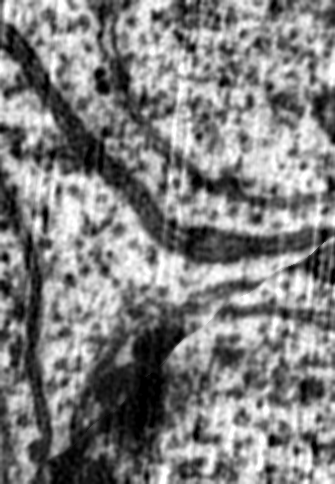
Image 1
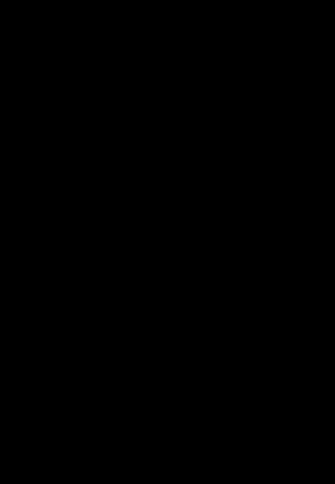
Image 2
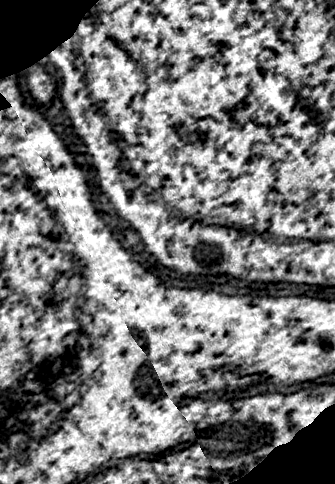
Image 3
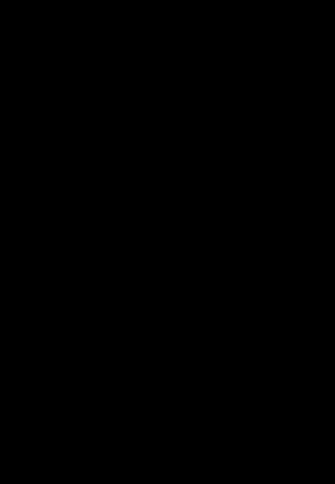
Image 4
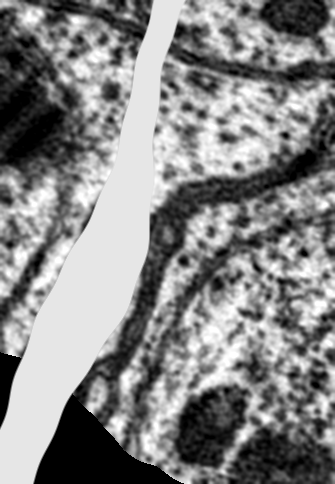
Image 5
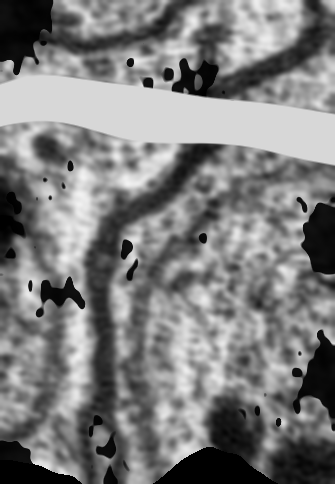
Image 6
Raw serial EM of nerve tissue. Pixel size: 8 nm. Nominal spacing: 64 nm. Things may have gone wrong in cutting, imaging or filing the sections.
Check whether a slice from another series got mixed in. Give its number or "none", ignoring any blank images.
none

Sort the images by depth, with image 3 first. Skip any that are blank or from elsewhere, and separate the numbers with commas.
3, 6, 5, 1

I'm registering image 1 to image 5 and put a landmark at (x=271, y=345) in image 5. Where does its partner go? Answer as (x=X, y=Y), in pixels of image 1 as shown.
(x=262, y=97)

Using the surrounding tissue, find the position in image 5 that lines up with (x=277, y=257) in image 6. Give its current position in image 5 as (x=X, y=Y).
(x=318, y=287)

